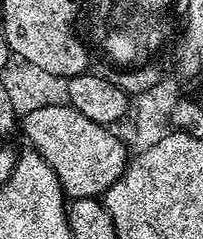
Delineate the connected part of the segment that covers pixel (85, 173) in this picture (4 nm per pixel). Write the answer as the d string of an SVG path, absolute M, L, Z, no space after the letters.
M63 101L59 105L43 105L43 109L31 109L31 113L21 115L19 119L19 131L25 134L25 139L32 150L37 151L55 169L55 177L59 177L61 189L70 200L96 199L104 196L115 181L125 172L131 162L131 151L123 142L122 136L112 135L110 128L103 123L87 121L79 109L70 107L68 102Z

